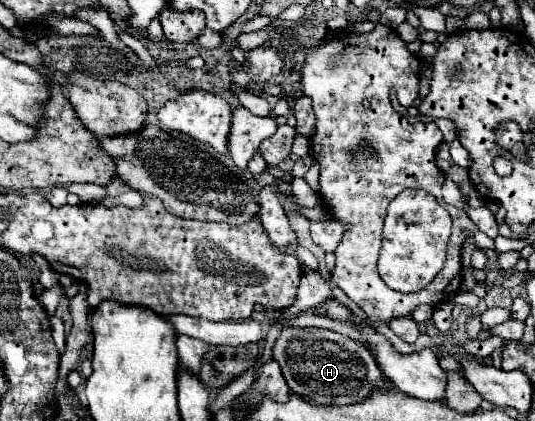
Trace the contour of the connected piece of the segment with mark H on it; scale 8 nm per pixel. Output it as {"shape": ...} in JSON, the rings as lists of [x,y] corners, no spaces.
{"shape":[[[285,329],[273,347],[273,359],[279,361],[289,389],[315,403],[347,405],[371,395],[373,387],[385,387],[383,375],[377,363],[373,363],[371,353],[351,337],[329,329]]]}

